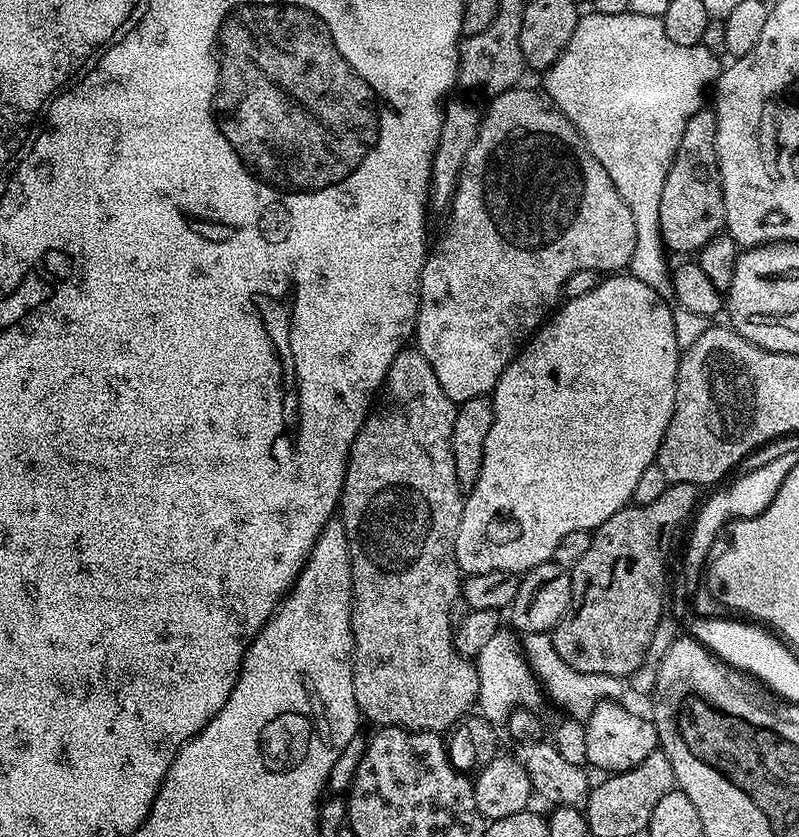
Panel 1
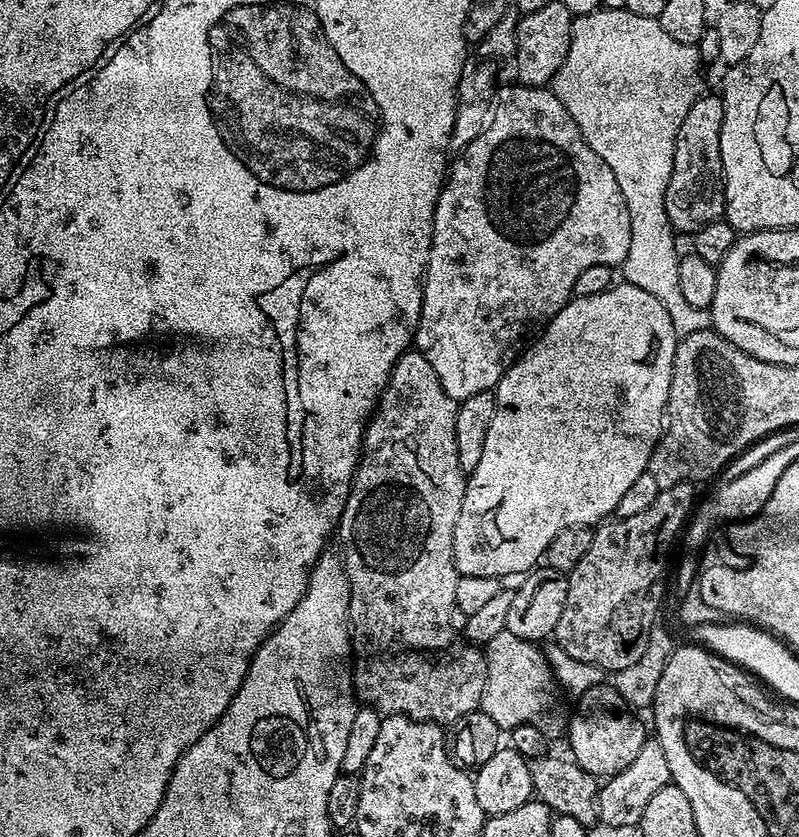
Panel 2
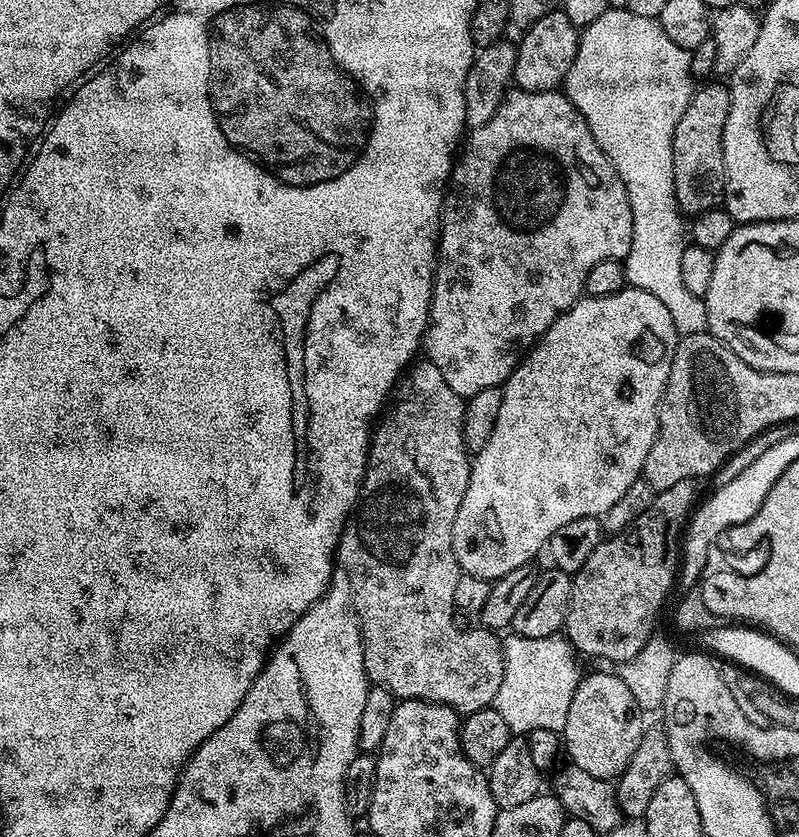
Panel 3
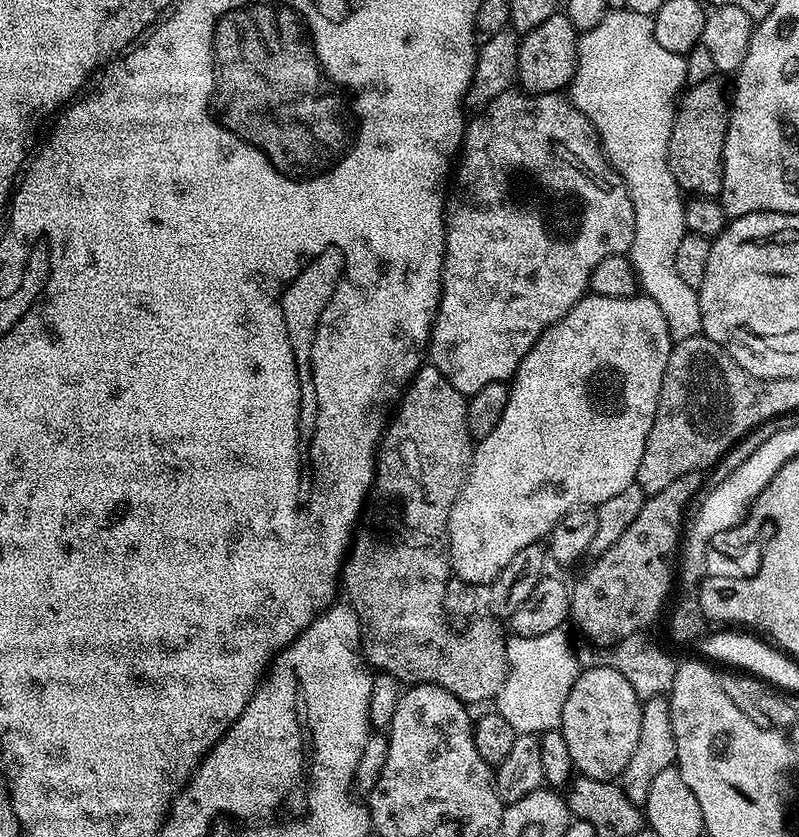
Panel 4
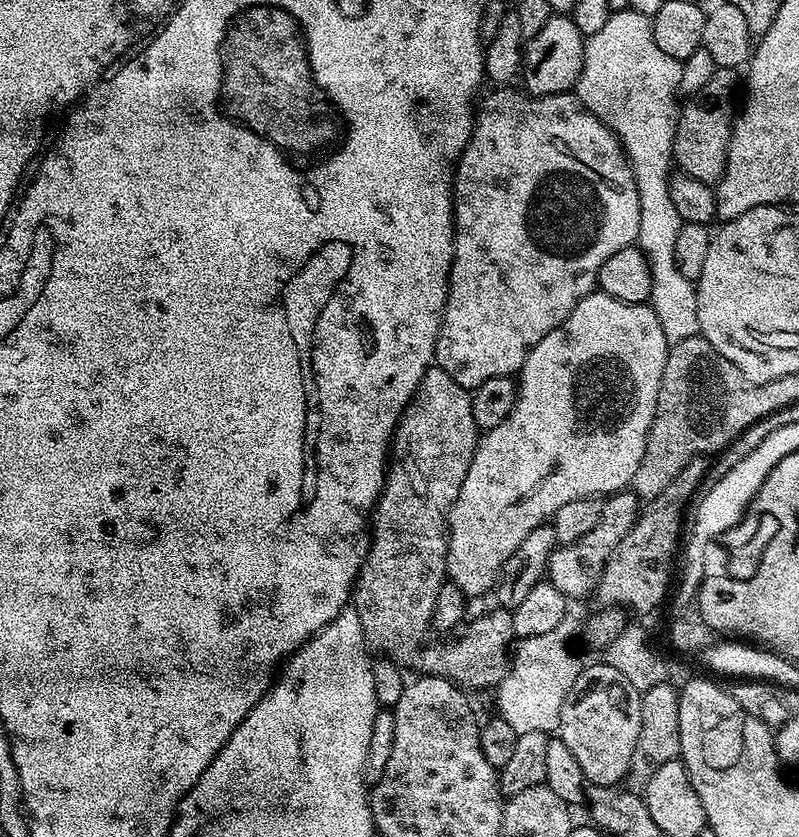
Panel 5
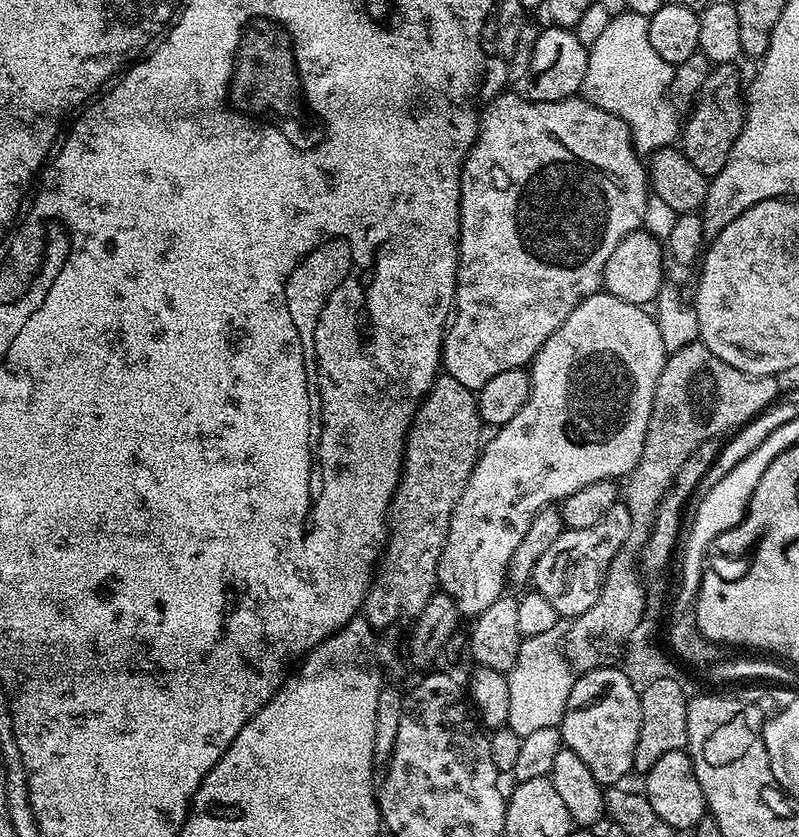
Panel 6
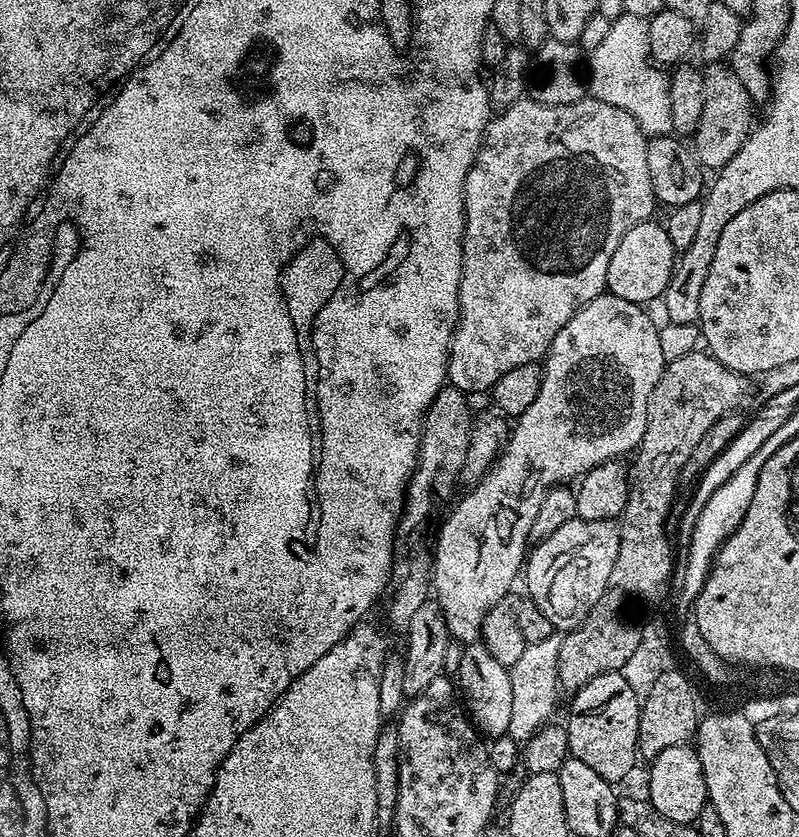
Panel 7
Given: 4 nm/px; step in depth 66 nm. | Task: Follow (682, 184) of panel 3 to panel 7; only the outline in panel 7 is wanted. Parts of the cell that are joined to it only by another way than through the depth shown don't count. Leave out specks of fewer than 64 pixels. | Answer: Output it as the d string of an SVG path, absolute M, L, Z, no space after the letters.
M712 62L707 67L703 69L702 118L698 118L694 133L694 151L697 160L705 169L719 170L726 166L726 162L730 162L730 158L734 158L734 154L738 154L738 150L742 150L742 146L751 136L754 127L754 102L746 86L738 82L738 74L734 74L734 70L727 63Z

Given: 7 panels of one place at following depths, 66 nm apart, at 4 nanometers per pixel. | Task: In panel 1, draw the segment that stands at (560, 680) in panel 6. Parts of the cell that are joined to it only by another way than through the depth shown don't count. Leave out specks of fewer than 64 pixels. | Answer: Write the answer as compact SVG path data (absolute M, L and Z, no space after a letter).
M501 626L486 641L484 649L475 656L474 663L480 683L478 712L479 715L485 716L491 724L503 725L514 710L519 708L536 710L539 709L540 703L545 702L545 693L523 654L521 641L515 631Z

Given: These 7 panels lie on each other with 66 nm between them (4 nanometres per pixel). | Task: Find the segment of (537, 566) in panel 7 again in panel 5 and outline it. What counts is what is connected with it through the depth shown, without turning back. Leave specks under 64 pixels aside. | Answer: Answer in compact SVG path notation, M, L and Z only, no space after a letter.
M621 490L613 492L603 501L604 513L594 530L586 534L586 538L578 538L573 544L561 544L553 552L546 573L547 583L553 584L565 598L572 596L591 597L596 584L602 578L606 562L611 558L613 550L630 534L636 517L640 515L641 501L635 492Z

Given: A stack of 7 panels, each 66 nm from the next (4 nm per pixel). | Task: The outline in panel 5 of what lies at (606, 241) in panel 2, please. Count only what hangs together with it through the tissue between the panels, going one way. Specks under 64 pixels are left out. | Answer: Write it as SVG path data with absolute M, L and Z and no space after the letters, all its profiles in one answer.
M500 86L492 91L496 92L490 93L485 98L484 105L481 108L479 105L475 113L472 136L456 164L452 197L456 249L452 255L452 269L448 275L448 301L438 330L434 361L434 364L450 374L458 385L469 390L482 386L486 378L519 373L530 350L538 346L538 342L542 342L542 338L546 338L550 330L562 326L562 322L570 318L574 306L578 306L578 302L597 287L596 273L600 271L602 262L606 262L610 254L618 254L618 250L633 247L637 243L640 225L638 186L634 182L632 165L624 155L624 147L620 145L620 139L593 112L585 110L575 95L563 92L553 96L533 96L524 90L515 92L512 86Z

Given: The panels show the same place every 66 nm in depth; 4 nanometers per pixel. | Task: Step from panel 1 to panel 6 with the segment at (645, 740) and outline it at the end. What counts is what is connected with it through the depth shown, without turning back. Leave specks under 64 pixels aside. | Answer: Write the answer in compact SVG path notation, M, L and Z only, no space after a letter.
M620 666L595 668L579 673L572 681L570 698L566 702L560 723L563 747L574 750L590 769L590 774L602 786L616 786L627 772L633 771L634 746L638 746L640 729L640 693L631 684Z

